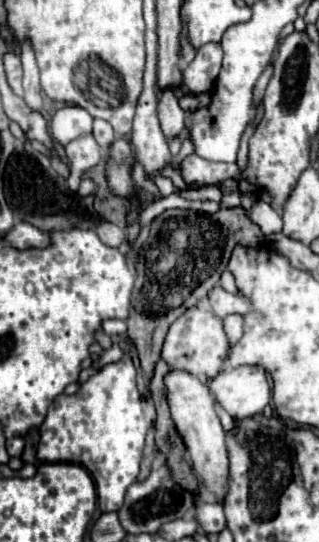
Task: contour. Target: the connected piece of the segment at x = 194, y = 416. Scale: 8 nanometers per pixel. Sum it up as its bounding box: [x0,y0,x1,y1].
[166,372,230,504]

